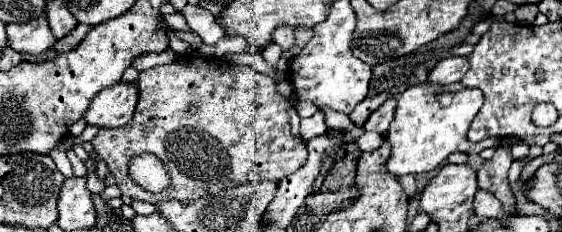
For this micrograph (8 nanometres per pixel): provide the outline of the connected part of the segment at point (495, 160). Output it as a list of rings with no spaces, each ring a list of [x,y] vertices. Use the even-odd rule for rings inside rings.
[[[499,146],[495,150],[495,156],[491,160],[485,160],[477,170],[479,188],[497,196],[505,210],[511,210],[515,204],[515,198],[513,198],[513,192],[511,192],[509,180],[507,180],[507,172],[509,172],[511,162],[513,162],[511,150]]]

